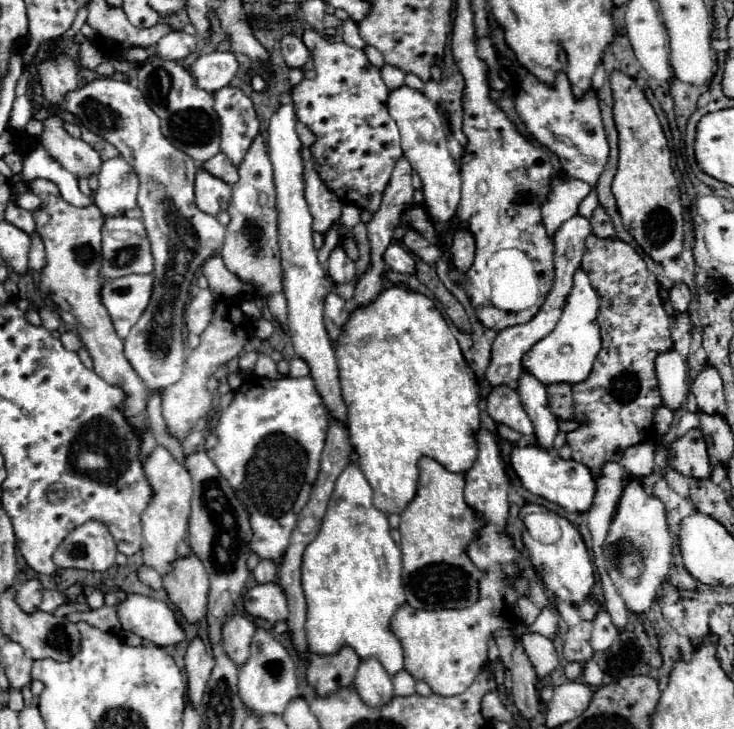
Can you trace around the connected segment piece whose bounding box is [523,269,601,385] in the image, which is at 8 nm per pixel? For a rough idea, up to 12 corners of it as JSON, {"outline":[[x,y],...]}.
{"outline":[[573,275],[557,327],[525,353],[545,385],[585,381],[601,349],[599,295]]}

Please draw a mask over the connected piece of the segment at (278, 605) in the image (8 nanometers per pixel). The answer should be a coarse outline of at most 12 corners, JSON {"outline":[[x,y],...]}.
{"outline":[[279,583],[245,593],[245,611],[269,623],[287,619]]}

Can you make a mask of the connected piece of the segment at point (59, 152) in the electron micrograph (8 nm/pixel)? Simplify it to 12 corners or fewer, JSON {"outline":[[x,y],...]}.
{"outline":[[59,113],[43,121],[39,141],[77,177],[99,173],[103,161],[65,131]]}

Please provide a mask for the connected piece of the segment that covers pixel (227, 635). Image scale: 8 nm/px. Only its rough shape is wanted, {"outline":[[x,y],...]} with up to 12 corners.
{"outline":[[237,613],[225,621],[221,645],[237,665],[247,661],[255,623]]}

